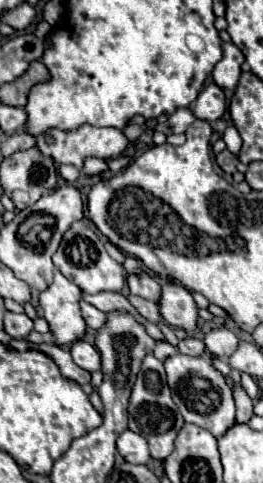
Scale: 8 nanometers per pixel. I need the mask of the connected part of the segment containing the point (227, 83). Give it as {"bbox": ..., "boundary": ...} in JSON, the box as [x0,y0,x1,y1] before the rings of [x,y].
{"bbox":[212,42,244,90],"boundary":[[[226,42],[224,44],[224,56],[222,60],[214,66],[214,72],[212,72],[212,78],[214,82],[224,88],[224,90],[234,90],[236,84],[238,84],[238,78],[240,78],[240,66],[244,62],[244,56],[242,52],[238,50],[236,44],[232,42]]]}

